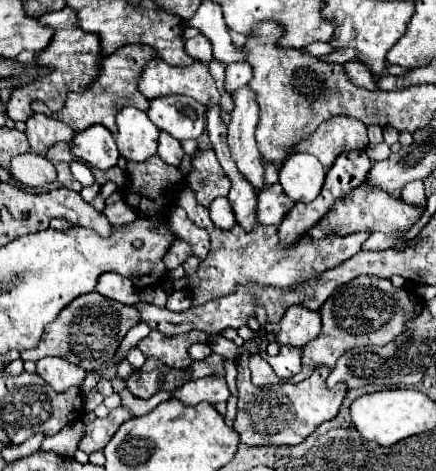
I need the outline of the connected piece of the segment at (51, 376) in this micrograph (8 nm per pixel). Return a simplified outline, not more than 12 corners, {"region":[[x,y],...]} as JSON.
{"region":[[63,358],[37,360],[37,374],[53,390],[83,386],[87,372]]}

